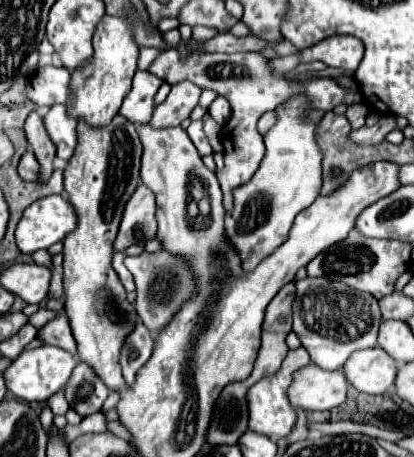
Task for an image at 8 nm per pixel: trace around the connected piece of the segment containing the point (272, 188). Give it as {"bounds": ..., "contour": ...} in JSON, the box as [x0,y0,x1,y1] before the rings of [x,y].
{"bounds":[224,96,322,270],"contour":[[[304,96],[288,100],[278,108],[276,126],[264,136],[266,158],[250,182],[238,186],[234,194],[234,210],[226,212],[224,226],[228,240],[236,246],[244,270],[254,270],[266,254],[272,254],[280,244],[288,240],[290,226],[298,212],[306,210],[322,188],[320,148],[314,140],[316,124],[300,122],[300,116],[308,112],[308,100]]]}

